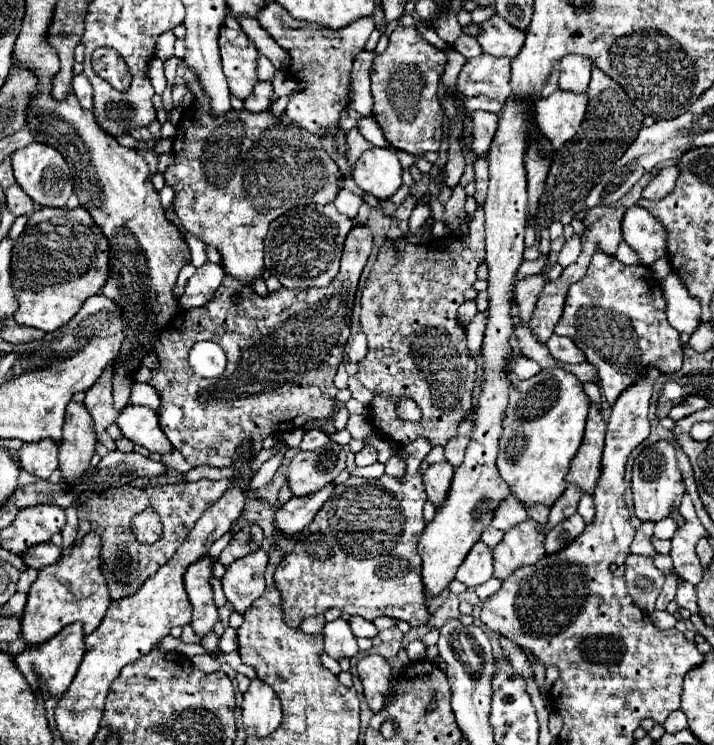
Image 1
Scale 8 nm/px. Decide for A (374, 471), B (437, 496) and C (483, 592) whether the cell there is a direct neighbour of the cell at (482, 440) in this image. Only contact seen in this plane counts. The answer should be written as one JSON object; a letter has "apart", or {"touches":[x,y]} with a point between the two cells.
{"A":"apart","B":{"touches":[447,489]},"C":"apart"}

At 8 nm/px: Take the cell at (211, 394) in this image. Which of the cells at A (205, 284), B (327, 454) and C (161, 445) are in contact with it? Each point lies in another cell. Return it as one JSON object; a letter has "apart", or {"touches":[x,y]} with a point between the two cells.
{"A":{"touches":[207,299]},"B":"apart","C":{"touches":[163,430]}}

